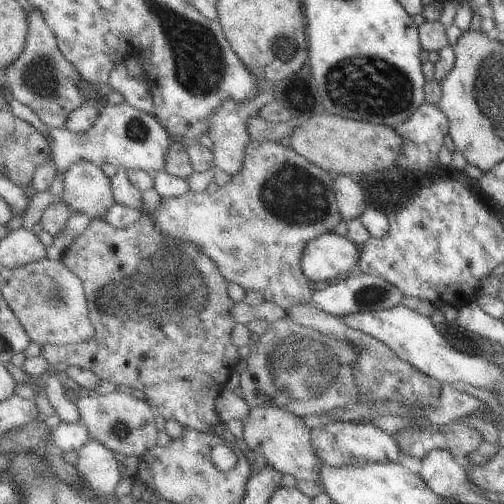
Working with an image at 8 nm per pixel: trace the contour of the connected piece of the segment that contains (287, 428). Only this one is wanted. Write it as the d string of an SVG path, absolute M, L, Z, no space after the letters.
M262 405L251 409L248 416L243 421L243 438L246 444L266 458L267 464L279 473L292 474L297 480L310 480L310 482L318 482L322 488L321 482L321 462L316 454L311 437L311 428L305 425L301 417L286 411L278 405Z

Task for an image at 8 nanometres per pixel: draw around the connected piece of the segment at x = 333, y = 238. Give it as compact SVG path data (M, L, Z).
M332 231L311 240L304 249L301 267L310 281L348 276L359 264L361 247Z

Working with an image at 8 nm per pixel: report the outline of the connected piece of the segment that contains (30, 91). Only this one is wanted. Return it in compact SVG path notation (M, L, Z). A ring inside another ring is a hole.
M32 5L27 17L29 29L24 50L7 67L4 83L10 94L24 106L28 106L50 129L64 127L68 117L84 104L91 102L94 84L84 80L77 68L66 60L57 45L56 33L47 25L43 14Z

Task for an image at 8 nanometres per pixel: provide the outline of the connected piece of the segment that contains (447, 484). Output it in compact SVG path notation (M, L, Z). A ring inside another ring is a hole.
M434 449L426 458L421 460L422 469L419 475L422 477L422 480L426 483L427 487L430 487L430 490L434 491L434 494L437 494L441 497L455 497L458 495L458 490L462 484L466 484L466 480L470 481L468 472L462 467L462 462L457 460L451 455L451 452Z

